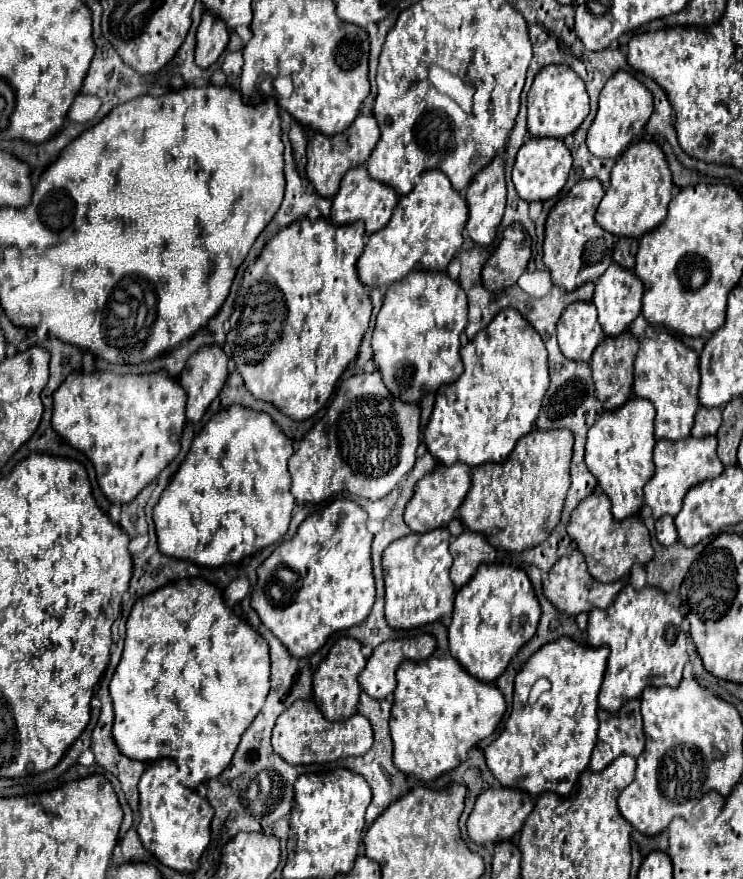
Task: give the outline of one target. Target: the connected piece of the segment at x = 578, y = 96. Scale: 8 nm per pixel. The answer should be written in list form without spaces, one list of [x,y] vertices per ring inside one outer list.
[[[552,64],[544,66],[536,78],[534,84],[526,96],[528,102],[528,132],[530,136],[552,136],[552,138],[564,138],[568,134],[574,134],[574,130],[584,122],[588,116],[588,92],[578,78],[570,70],[570,66]]]

